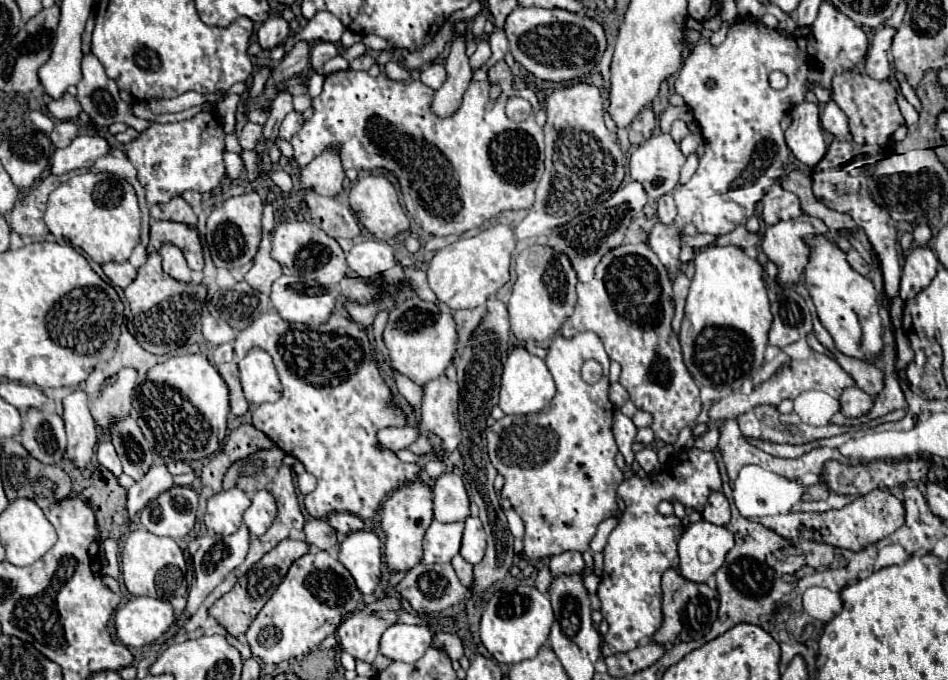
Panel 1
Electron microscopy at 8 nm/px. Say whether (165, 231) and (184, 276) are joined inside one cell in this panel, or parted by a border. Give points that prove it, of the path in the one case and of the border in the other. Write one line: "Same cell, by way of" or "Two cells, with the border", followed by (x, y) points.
Two cells, with the border (158, 251), (160, 248), (160, 243), (175, 243), (175, 246), (178, 246), (183, 251), (185, 260), (187, 261), (189, 268), (195, 273)

